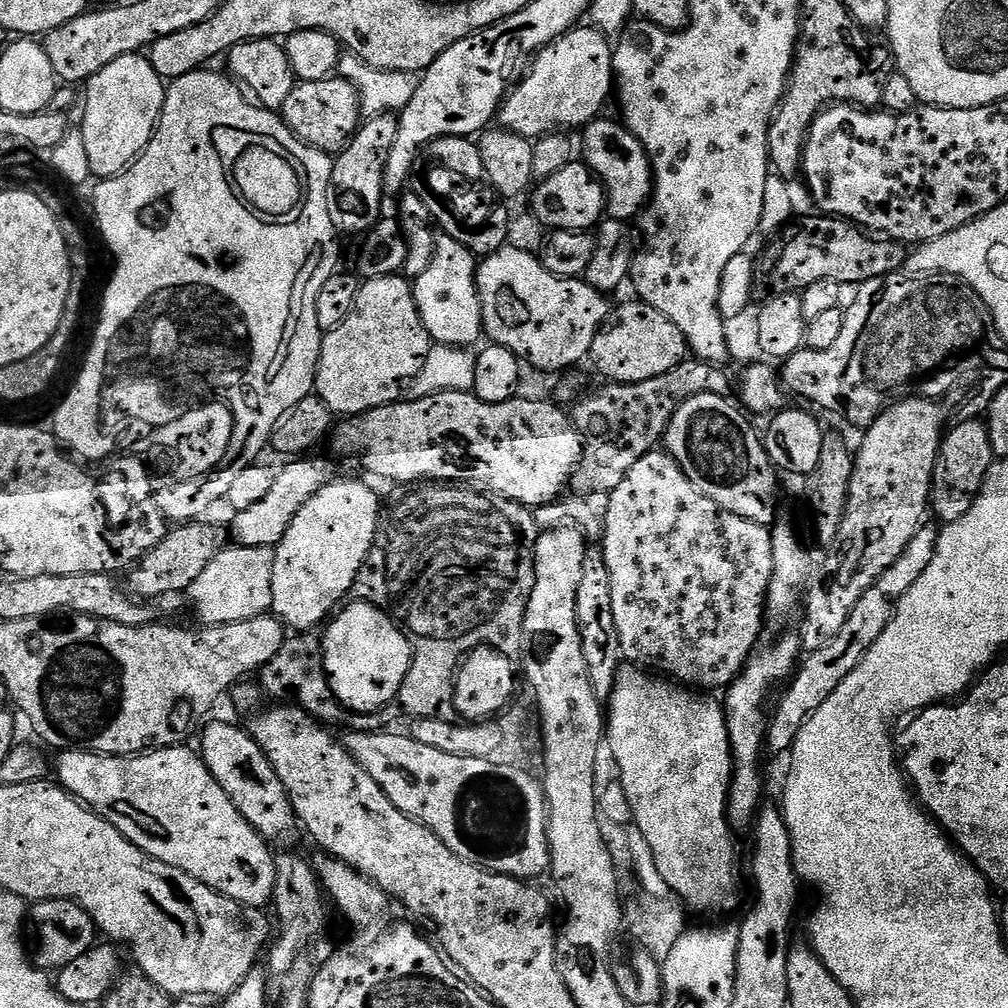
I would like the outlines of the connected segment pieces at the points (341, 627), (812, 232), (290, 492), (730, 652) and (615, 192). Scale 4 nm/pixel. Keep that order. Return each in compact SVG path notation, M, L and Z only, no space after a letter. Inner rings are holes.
M354 600L329 621L325 630L320 642L321 663L336 700L345 709L374 714L397 699L414 652L408 636L388 613L368 601Z
M815 215L789 223L783 233L784 241L774 241L760 257L755 257L752 290L757 301L771 300L783 292L800 294L804 289L814 286L814 282L823 280L838 282L841 286L859 286L905 267L906 252L897 241L873 238L857 225L835 216Z
M300 458L295 462L288 462L284 469L276 472L274 486L270 486L270 494L262 498L262 502L250 506L250 510L242 510L235 513L232 520L232 536L236 544L242 546L258 546L259 548L275 548L281 538L286 534L290 522L314 498L323 484L329 483L328 468L320 460L308 460L312 458Z
M653 450L638 458L638 462L630 466L630 474L622 478L622 483L614 491L607 493L607 500L602 551L606 570L610 574L610 610L614 614L614 630L618 630L619 655L624 655L629 665L655 670L681 685L691 686L696 690L727 689L728 685L739 676L754 649L761 643L760 631L764 628L766 597L774 570L771 531L763 524L750 524L734 514L724 512L714 502L710 502L710 498L706 498L706 494L702 494L702 490L698 490L698 486L694 486L690 478L686 478L678 462L666 450Z
M597 118L584 125L578 148L584 151L583 163L600 179L606 197L606 212L613 220L635 221L652 199L652 163L642 142L619 119Z

